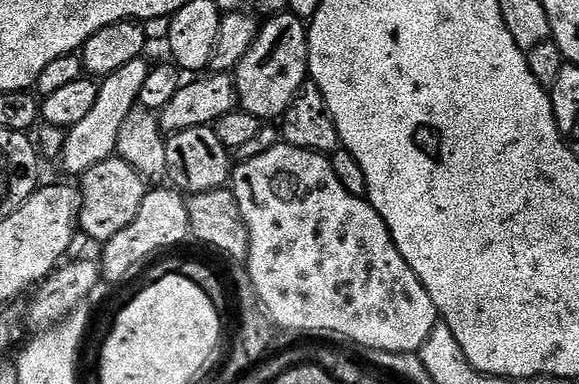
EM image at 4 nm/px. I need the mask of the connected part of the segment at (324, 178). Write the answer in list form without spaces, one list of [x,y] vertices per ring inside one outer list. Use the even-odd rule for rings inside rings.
[[[277,144],[274,148],[270,148],[270,152],[262,152],[262,156],[254,156],[254,160],[240,162],[232,171],[230,189],[232,195],[238,200],[242,220],[248,229],[246,272],[254,284],[264,311],[279,329],[281,326],[284,330],[329,330],[332,334],[341,334],[342,337],[364,346],[365,351],[385,350],[386,352],[414,354],[422,348],[422,344],[426,344],[426,336],[430,336],[430,332],[434,332],[438,321],[436,305],[434,300],[430,300],[430,292],[426,292],[426,288],[422,288],[422,284],[410,268],[410,264],[406,264],[406,260],[402,260],[402,252],[398,252],[382,216],[378,216],[376,209],[368,203],[367,197],[359,198],[346,192],[346,188],[342,188],[338,176],[334,176],[331,161],[325,155],[316,154],[312,150],[294,148],[287,144]]]

